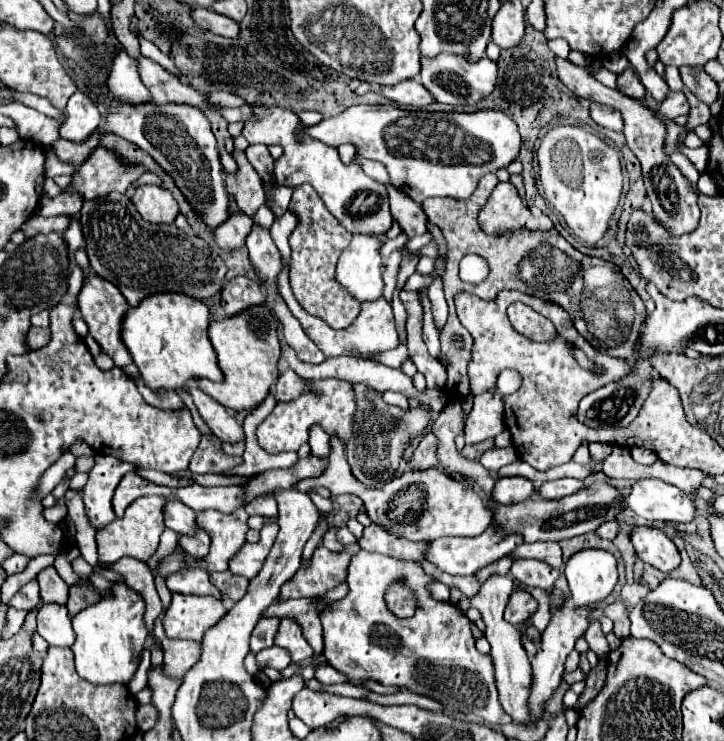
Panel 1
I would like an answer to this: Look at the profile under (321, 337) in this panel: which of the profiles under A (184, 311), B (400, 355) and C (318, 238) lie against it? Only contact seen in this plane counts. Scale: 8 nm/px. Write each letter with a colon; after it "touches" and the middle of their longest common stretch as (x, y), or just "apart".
A: apart
B: touches (386, 351)
C: touches (316, 315)

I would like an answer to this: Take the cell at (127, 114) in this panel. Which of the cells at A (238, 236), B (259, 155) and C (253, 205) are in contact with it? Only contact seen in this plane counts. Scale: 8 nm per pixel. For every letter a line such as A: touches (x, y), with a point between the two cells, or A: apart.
A: touches (223, 222)
B: apart
C: touches (225, 187)

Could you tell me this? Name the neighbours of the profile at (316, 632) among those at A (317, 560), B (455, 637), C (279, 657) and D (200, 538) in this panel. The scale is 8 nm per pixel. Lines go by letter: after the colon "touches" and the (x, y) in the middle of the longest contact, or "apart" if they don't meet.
A: touches (299, 598)
B: touches (323, 629)
C: apart
D: apart

